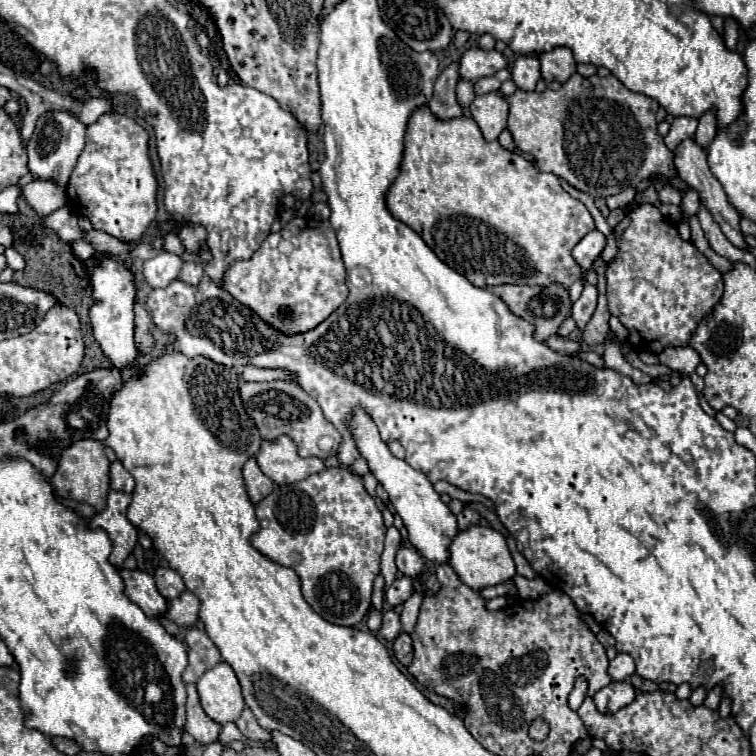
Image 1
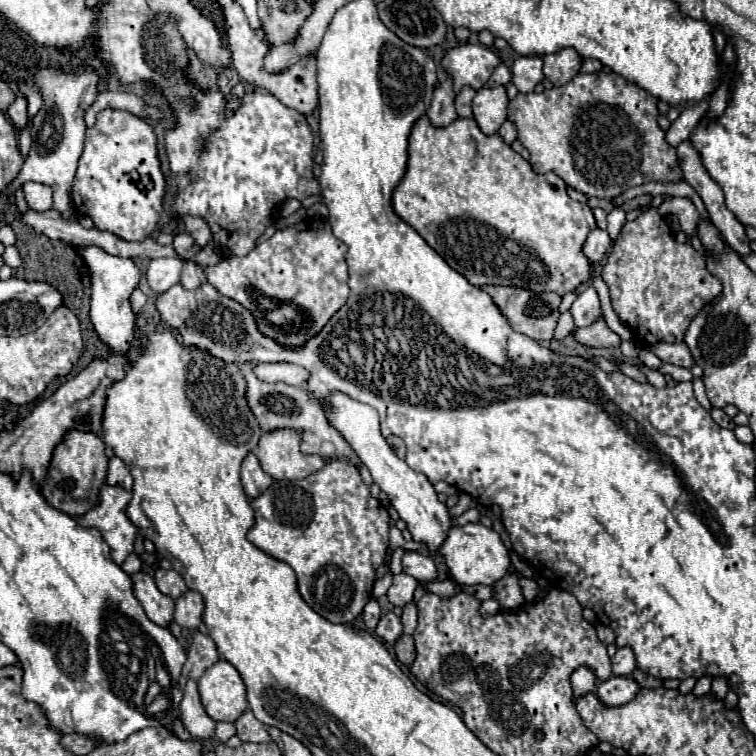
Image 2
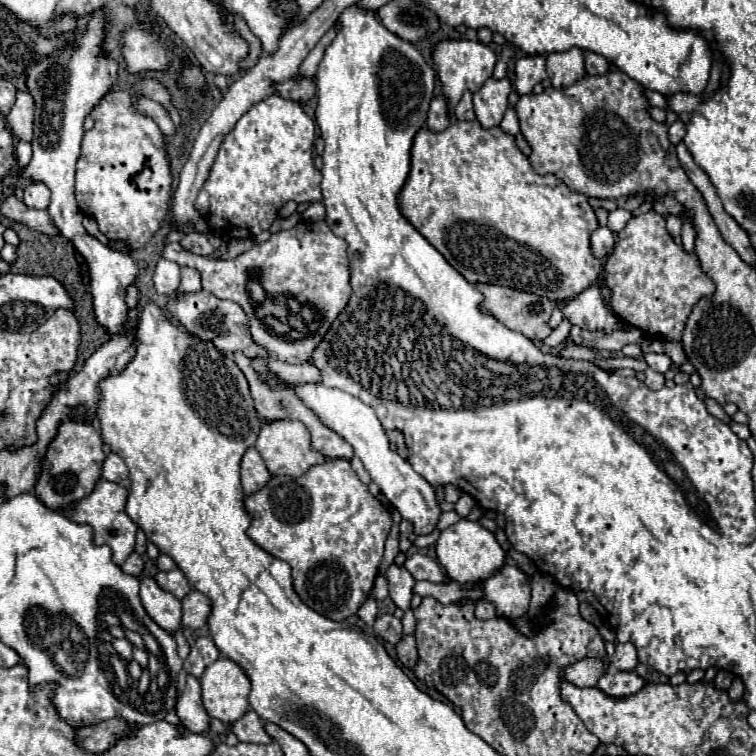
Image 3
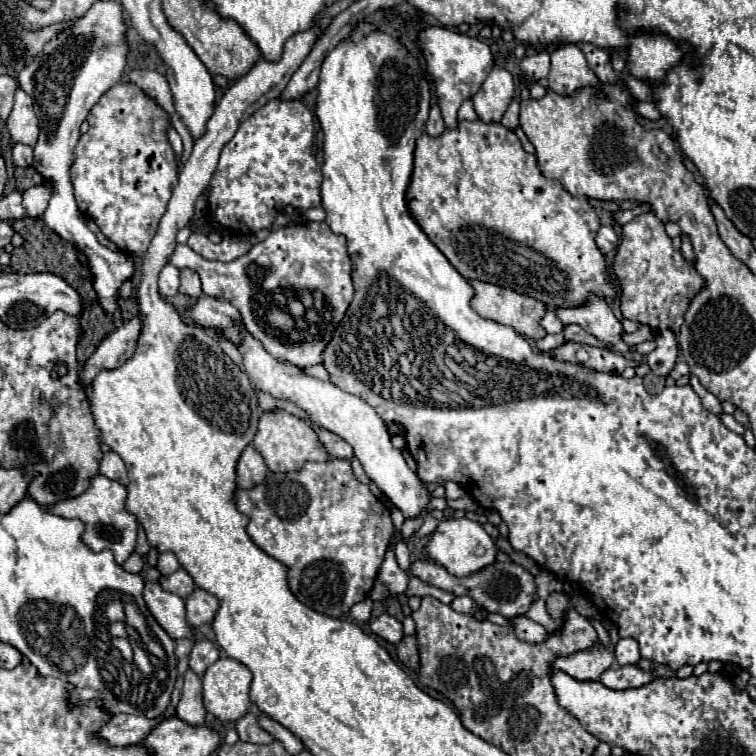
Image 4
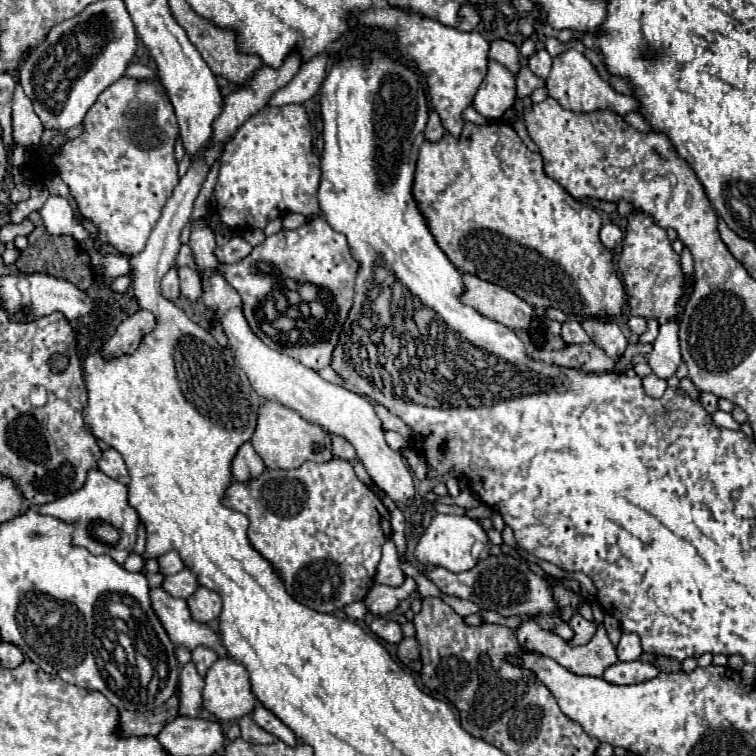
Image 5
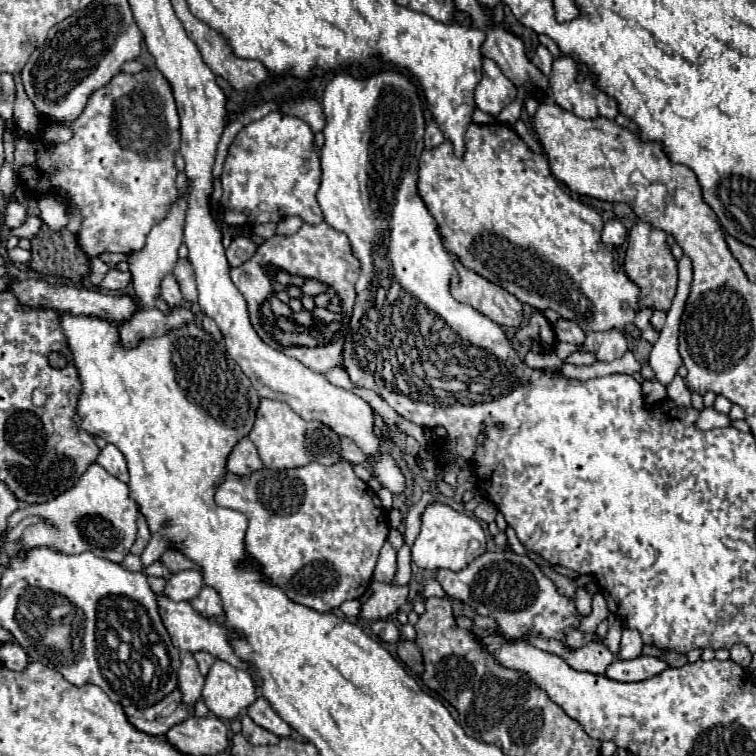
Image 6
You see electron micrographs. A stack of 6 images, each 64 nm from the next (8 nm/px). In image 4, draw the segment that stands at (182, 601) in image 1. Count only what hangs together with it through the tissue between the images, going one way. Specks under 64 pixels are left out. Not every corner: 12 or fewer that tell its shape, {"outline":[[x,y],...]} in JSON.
{"outline":[[196,588],[186,598],[192,628],[212,622],[218,598]]}

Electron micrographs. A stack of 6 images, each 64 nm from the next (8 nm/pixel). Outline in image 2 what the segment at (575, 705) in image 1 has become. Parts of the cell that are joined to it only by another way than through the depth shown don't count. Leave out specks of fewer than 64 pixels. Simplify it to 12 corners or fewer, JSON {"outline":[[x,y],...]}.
{"outline":[[578,668],[572,674],[574,702],[594,692],[596,678],[592,670]]}

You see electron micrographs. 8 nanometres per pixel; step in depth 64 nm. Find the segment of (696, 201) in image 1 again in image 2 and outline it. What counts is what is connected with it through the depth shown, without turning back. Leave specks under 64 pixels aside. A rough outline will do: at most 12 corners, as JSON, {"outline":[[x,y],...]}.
{"outline":[[670,198],[660,212],[678,216],[682,230],[692,236],[700,220],[690,198]]}

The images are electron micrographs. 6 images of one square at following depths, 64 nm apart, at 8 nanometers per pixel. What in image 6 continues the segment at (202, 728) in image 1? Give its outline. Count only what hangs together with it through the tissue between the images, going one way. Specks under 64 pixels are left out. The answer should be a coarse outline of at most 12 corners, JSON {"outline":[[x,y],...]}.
{"outline":[[184,654],[178,670],[182,702],[194,706],[204,688],[204,676],[192,654]]}

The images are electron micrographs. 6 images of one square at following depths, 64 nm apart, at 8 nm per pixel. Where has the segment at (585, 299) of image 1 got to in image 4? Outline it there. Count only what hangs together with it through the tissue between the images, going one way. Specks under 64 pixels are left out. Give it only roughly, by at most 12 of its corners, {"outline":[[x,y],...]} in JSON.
{"outline":[[600,296],[558,308],[564,324],[578,324],[622,354],[622,324]]}

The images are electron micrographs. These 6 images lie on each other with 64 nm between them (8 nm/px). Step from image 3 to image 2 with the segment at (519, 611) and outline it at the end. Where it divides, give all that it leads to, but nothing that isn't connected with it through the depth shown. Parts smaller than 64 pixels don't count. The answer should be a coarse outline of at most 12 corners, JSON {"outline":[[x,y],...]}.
{"outline":[[508,574],[494,584],[502,610],[524,604],[518,576]]}

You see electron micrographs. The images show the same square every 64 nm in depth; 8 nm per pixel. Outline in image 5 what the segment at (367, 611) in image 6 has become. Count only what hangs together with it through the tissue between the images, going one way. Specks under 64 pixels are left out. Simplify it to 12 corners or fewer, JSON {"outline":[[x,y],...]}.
{"outline":[[412,578],[400,588],[374,584],[364,602],[376,616],[392,612],[416,592]]}

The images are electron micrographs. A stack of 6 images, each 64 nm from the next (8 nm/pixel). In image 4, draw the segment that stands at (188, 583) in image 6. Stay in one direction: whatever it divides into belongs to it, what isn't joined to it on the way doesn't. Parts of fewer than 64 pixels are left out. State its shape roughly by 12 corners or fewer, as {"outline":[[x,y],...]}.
{"outline":[[178,568],[158,582],[164,590],[188,598],[196,588],[188,572]]}

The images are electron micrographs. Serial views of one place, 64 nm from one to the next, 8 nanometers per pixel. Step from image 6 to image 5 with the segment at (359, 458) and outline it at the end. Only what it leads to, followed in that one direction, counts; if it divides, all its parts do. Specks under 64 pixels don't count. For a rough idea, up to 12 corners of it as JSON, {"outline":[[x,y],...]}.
{"outline":[[330,434],[336,458],[356,460],[354,446],[336,434]]}

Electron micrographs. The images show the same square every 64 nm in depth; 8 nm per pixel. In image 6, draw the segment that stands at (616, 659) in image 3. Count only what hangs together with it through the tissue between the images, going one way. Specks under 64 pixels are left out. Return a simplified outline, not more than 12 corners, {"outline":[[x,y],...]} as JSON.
{"outline":[[624,630],[620,642],[620,660],[638,658],[642,638],[638,630]]}

